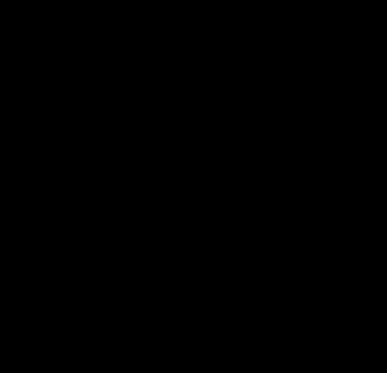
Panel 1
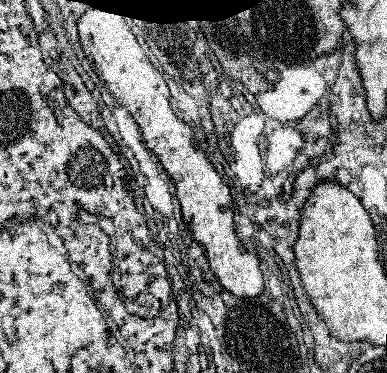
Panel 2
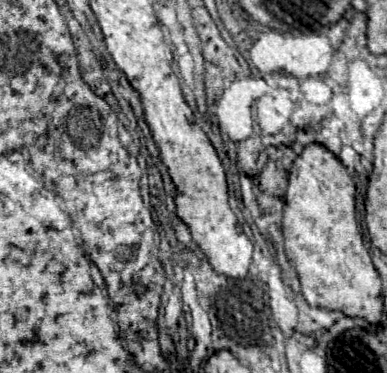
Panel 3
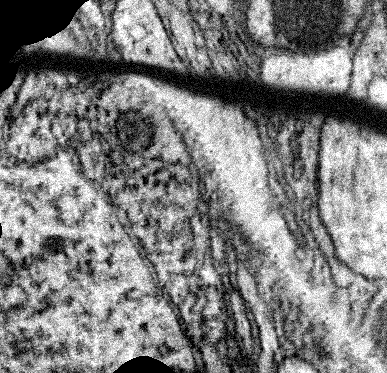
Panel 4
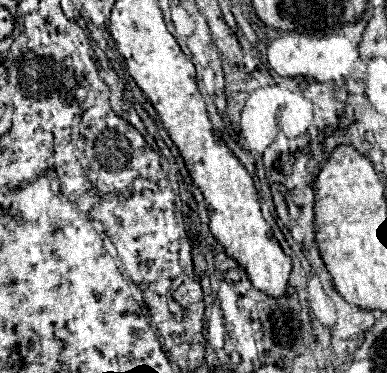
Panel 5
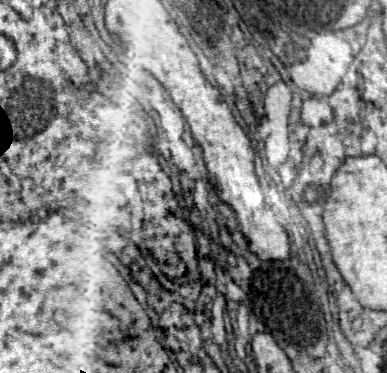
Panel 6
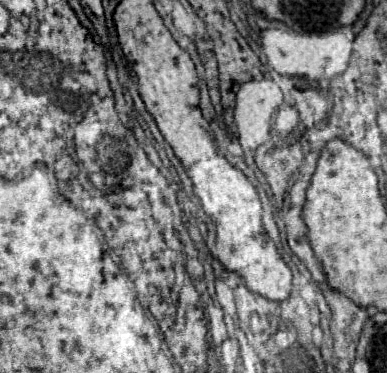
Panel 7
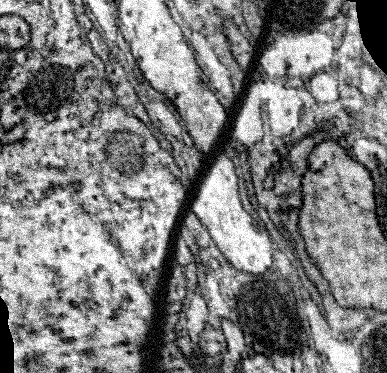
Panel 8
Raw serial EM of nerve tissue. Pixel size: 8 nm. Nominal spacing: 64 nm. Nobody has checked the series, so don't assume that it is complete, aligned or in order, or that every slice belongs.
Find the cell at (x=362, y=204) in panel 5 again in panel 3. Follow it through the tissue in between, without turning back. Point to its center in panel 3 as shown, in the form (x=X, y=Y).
(x=321, y=236)

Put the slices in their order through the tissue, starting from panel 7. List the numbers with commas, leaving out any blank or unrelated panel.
7, 4, 5, 3, 8, 2, 6

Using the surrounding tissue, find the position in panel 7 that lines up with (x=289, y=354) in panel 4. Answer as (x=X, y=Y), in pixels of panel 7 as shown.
(x=269, y=366)

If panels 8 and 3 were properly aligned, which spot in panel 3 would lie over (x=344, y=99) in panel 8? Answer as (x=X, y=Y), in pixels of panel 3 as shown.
(x=335, y=104)

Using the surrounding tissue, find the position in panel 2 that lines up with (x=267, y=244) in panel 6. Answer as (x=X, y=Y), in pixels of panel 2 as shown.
(x=241, y=279)

